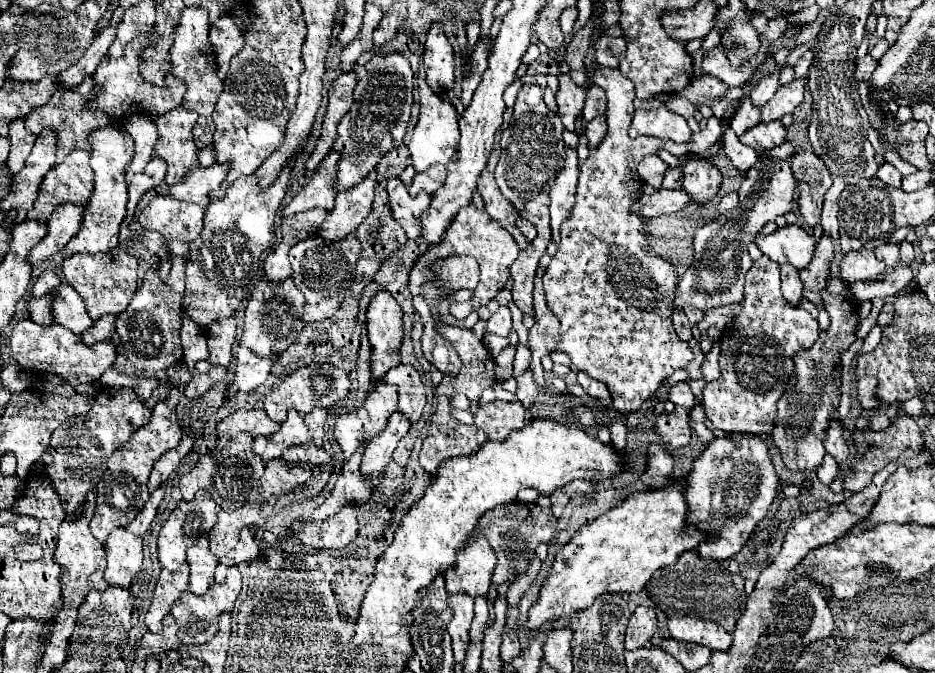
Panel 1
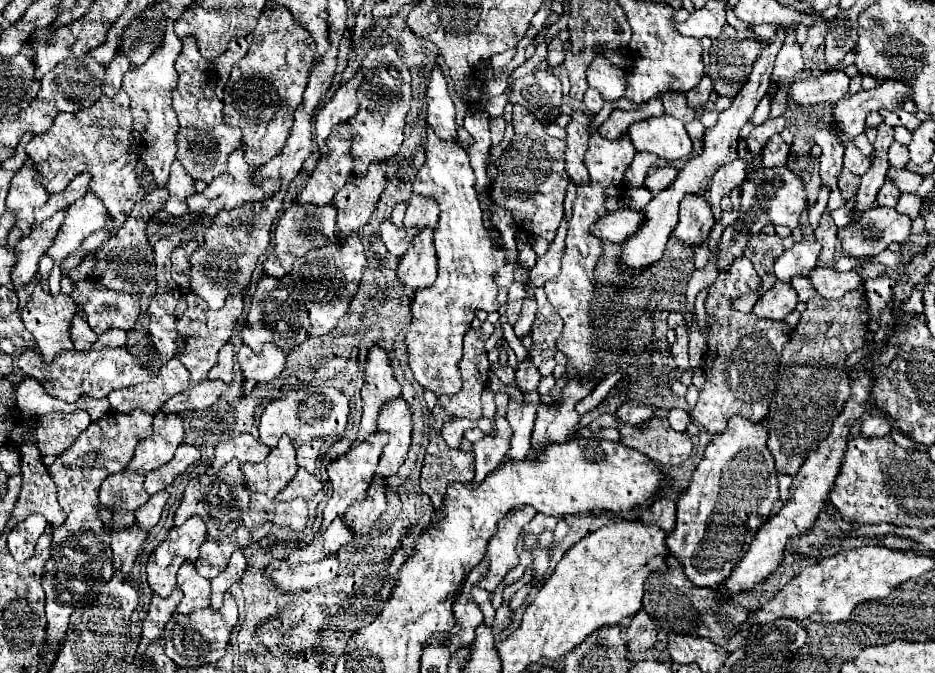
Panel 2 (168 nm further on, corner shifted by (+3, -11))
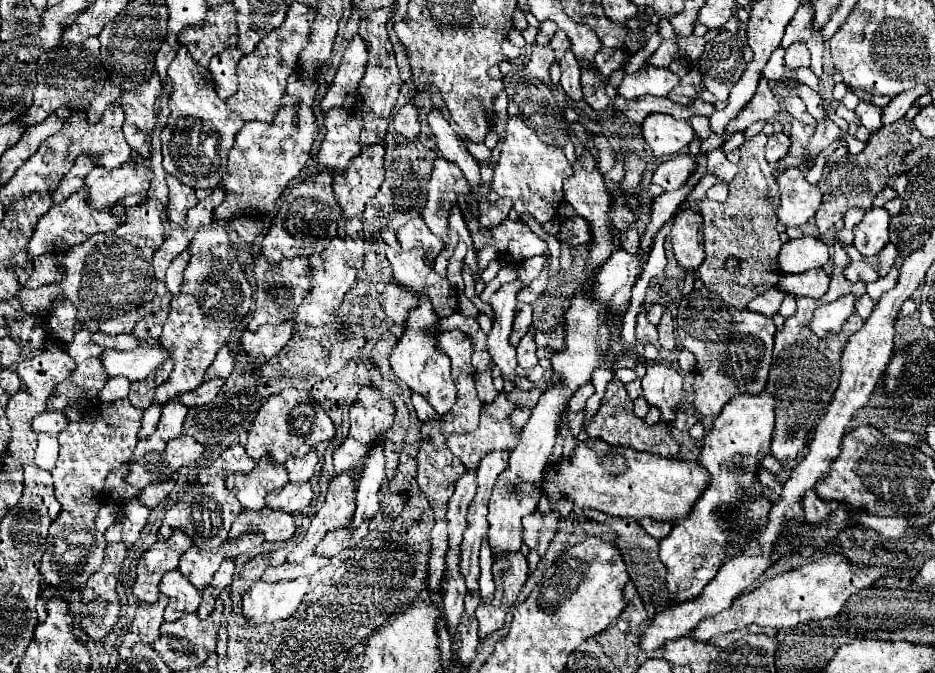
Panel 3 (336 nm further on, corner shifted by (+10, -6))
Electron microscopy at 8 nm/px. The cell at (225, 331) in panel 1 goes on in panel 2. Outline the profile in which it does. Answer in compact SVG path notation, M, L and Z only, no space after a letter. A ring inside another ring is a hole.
M232 342L224 344L224 348L220 348L216 368L212 368L212 372L208 372L208 378L232 382L232 378L234 378L234 346L232 346Z

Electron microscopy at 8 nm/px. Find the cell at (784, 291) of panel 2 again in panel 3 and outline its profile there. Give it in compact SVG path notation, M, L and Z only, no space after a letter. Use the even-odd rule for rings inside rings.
M771 287L771 289L767 289L765 293L757 295L757 299L753 299L747 307L749 307L751 311L763 313L763 315L767 315L767 317L773 317L773 315L779 311L779 307L781 307L783 297L785 297L785 293L781 293L779 289Z

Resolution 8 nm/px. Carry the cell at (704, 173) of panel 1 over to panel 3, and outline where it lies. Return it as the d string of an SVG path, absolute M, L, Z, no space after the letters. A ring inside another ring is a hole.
M689 209L679 211L675 217L675 225L671 231L673 253L677 257L677 263L687 273L697 271L705 259L701 227L703 227L703 219L695 211L689 211Z

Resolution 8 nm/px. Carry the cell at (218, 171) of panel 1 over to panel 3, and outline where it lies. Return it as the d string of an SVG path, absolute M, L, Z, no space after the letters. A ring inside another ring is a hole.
M295 67L295 73L289 77L285 107L277 111L277 119L273 119L273 123L245 121L245 125L237 133L235 147L228 153L228 165L223 179L227 195L217 209L217 219L227 221L241 215L269 215L289 181L299 177L299 173L307 165L313 141L317 139L319 131L313 113L313 101L317 99L319 85L317 79L313 83L305 83L303 79L299 79L297 71L299 67Z

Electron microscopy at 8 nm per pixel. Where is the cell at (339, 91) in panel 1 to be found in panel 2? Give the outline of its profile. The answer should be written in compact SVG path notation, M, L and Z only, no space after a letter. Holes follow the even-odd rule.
M358 72L350 82L342 84L334 96L326 102L326 106L318 112L316 116L316 142L322 152L322 156L328 154L328 148L324 148L330 132L344 124L348 118L352 118L358 110L358 100L356 100L356 90L362 82L362 72Z

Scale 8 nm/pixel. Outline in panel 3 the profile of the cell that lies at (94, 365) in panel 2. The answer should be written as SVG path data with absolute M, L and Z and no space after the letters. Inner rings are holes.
M145 343L133 351L111 351L105 349L101 361L105 365L105 373L109 377L121 375L129 381L141 381L149 373L153 373L165 359L169 359L169 351L159 345Z

